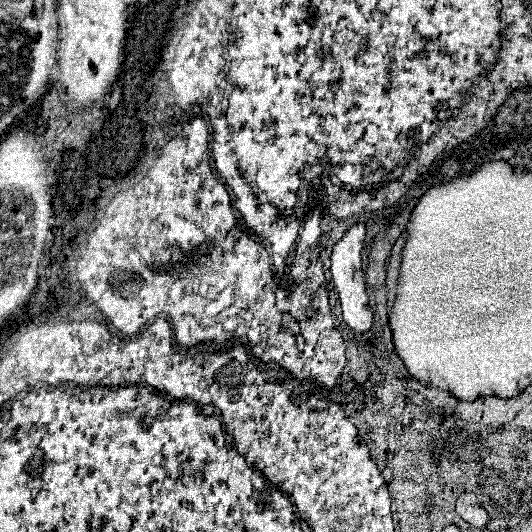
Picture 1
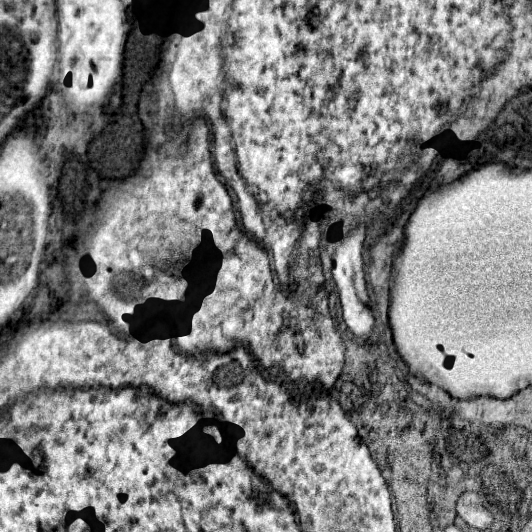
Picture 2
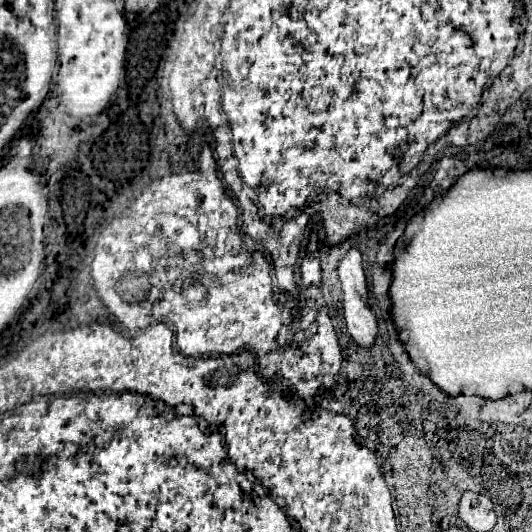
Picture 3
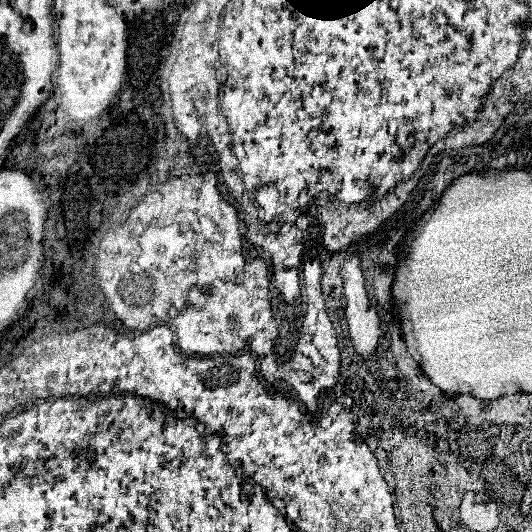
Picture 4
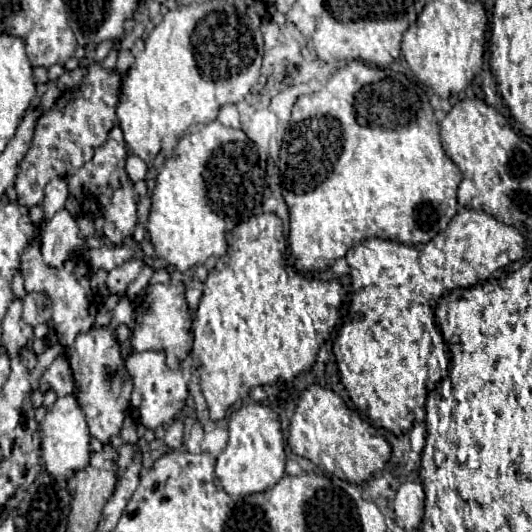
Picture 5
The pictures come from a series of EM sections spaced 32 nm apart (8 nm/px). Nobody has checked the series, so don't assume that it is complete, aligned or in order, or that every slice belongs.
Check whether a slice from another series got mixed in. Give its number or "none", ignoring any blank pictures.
5

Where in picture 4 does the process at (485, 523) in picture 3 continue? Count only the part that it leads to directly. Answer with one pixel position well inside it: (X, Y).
(478, 512)

